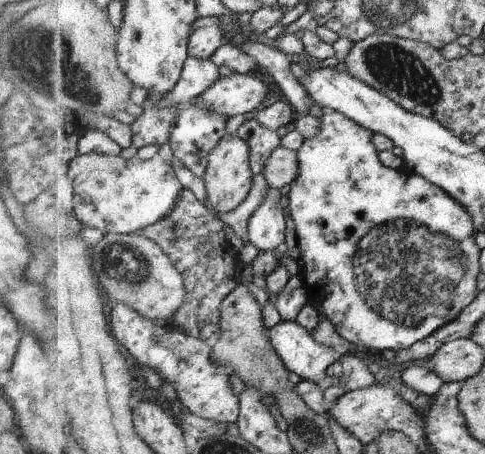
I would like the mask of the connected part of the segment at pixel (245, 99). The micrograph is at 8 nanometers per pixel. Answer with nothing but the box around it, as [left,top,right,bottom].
[192,72,273,119]

